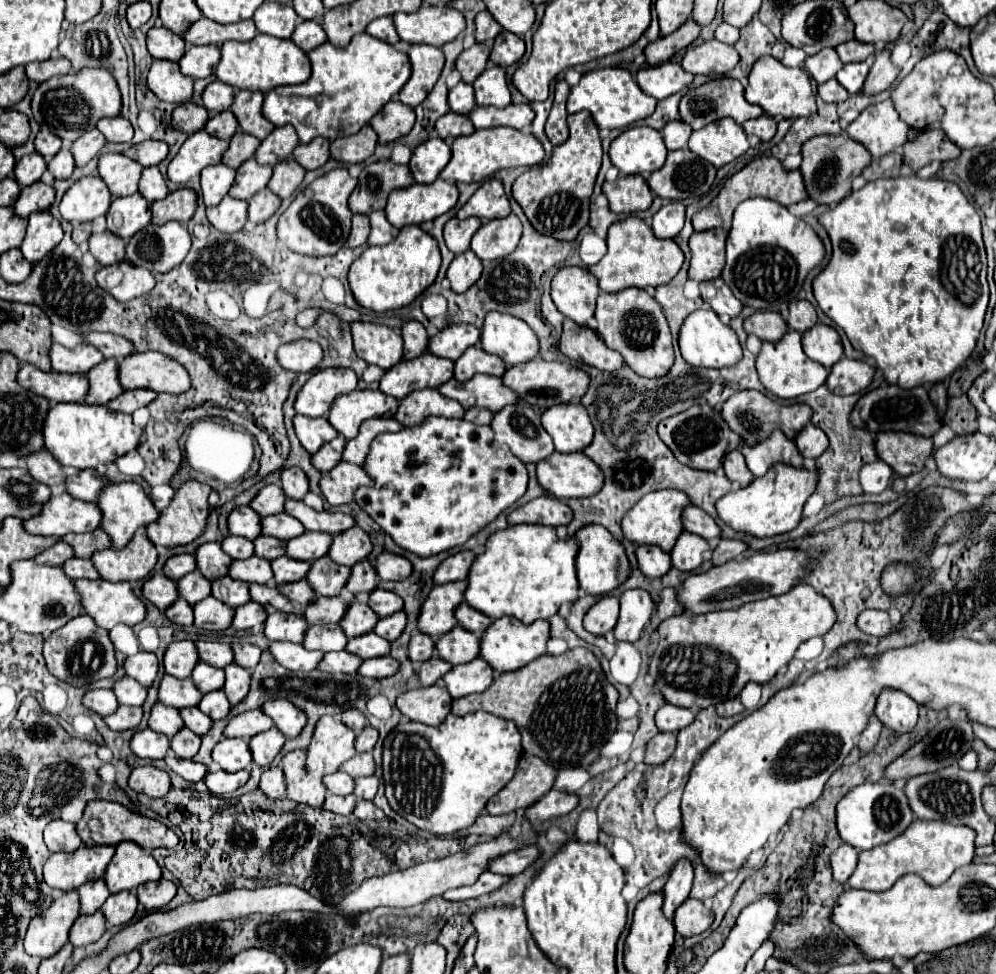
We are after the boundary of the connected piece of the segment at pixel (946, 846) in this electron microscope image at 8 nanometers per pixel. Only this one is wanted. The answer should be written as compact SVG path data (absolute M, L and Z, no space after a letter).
M914 820L914 824L910 824L910 828L902 836L890 840L890 844L880 844L878 848L860 852L858 866L854 874L848 878L848 884L850 888L882 892L892 888L892 884L900 876L914 872L920 874L928 884L940 886L952 876L956 868L972 862L974 838L976 832L966 826L954 826L940 820Z

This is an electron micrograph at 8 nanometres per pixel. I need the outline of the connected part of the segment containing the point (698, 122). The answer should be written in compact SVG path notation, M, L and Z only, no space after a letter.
M720 78L720 80L710 80L690 92L686 92L680 100L680 118L692 126L692 130L700 130L706 124L720 120L720 118L734 118L736 124L742 124L750 118L758 118L762 116L762 108L746 102L744 98L744 86L734 80L734 78Z

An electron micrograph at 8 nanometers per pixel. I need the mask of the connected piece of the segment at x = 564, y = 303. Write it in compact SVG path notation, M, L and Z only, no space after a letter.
M560 268L552 280L552 300L556 308L580 326L594 316L598 282L586 268Z

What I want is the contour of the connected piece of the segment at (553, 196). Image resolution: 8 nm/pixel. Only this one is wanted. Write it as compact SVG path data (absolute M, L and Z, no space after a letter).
M582 110L578 114L570 114L568 128L568 140L554 148L552 158L546 164L520 174L512 186L512 194L522 206L530 224L540 234L552 236L562 242L576 240L578 232L588 226L590 196L596 182L596 174L602 164L602 144L598 136L598 126L594 126L590 112Z

